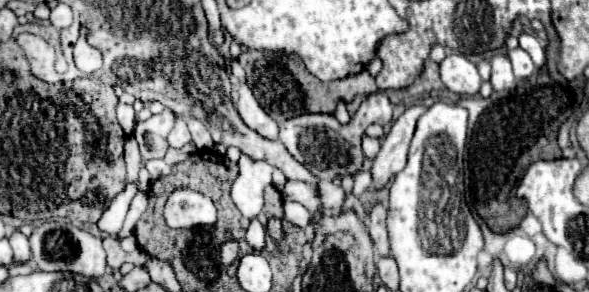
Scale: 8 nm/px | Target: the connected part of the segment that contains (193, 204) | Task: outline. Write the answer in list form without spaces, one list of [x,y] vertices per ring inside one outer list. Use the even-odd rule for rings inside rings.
[[[176,188],[168,194],[164,220],[170,228],[194,228],[216,222],[214,202],[190,188]]]

